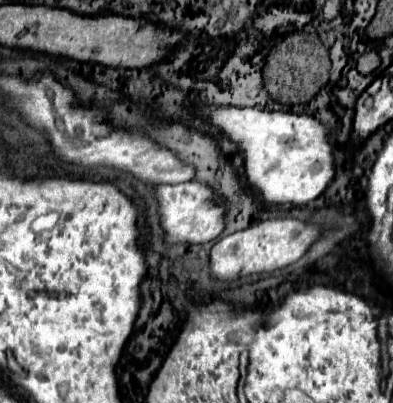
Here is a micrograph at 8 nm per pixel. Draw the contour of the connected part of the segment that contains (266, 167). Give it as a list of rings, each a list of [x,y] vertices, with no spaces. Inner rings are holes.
[[[202,108],[198,110],[206,116],[206,120],[214,126],[218,126],[220,132],[224,132],[230,140],[234,140],[242,152],[244,152],[244,168],[246,178],[252,188],[256,188],[262,196],[262,200],[270,206],[304,206],[312,200],[316,200],[328,184],[336,176],[336,164],[334,164],[334,144],[330,140],[332,130],[320,122],[314,116],[308,114],[296,114],[296,112],[284,112],[284,110],[260,110],[260,108]]]

